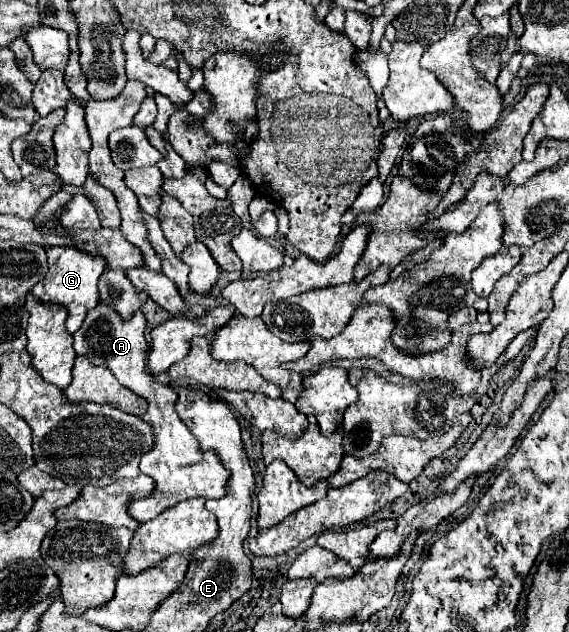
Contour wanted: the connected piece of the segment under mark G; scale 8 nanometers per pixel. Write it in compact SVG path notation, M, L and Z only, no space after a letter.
M48 246L48 274L40 284L32 288L32 294L40 302L56 302L68 310L66 318L66 328L70 334L74 334L86 316L90 308L98 304L98 278L106 268L106 262L102 256L90 256L90 254L80 254L78 248L72 246Z

